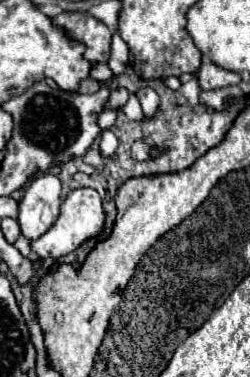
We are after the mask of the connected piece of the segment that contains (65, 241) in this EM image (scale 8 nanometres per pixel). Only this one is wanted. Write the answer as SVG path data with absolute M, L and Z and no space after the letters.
M77 188L73 192L67 194L67 198L61 202L61 214L57 218L57 222L37 240L31 240L31 250L47 260L59 260L61 256L65 256L67 252L73 252L81 246L81 242L85 242L87 238L97 236L103 230L103 222L105 222L105 214L103 214L103 206L101 206L101 198L93 188Z

